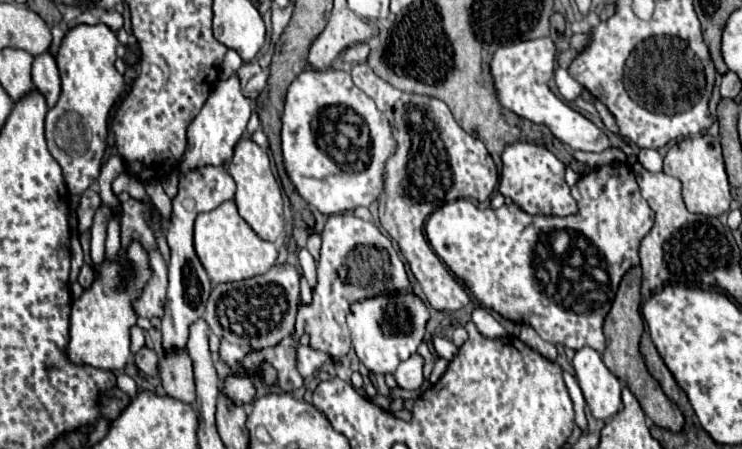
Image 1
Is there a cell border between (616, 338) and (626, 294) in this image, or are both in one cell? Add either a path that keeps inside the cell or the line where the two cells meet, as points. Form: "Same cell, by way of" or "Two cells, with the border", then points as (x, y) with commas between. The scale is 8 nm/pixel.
Same cell, by way of (620, 326)

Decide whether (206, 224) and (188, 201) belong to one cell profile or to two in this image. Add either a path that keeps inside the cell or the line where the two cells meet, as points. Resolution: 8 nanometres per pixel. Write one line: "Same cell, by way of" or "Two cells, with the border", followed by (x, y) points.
Two cells, with the border (209, 277), (195, 251), (194, 224), (196, 218), (202, 212), (212, 211), (219, 207), (221, 203), (234, 200)

